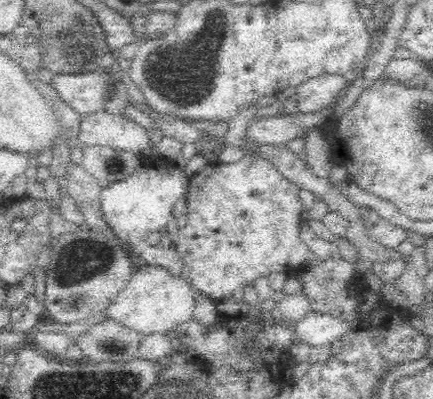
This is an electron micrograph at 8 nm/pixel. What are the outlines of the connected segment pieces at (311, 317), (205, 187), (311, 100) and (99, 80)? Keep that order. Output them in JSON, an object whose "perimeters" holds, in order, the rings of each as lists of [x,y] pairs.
{"perimeters":[[[[310,312],[295,324],[295,335],[298,342],[310,346],[332,344],[350,332],[350,325],[344,318],[328,313]]],[[[244,156],[242,160],[238,162],[232,162],[232,164],[223,163],[212,163],[208,164],[200,172],[194,174],[191,179],[187,182],[187,192],[185,194],[186,201],[188,201],[187,212],[187,222],[184,227],[178,228],[178,242],[176,242],[176,251],[179,256],[182,257],[184,267],[188,268],[185,273],[186,279],[189,281],[190,286],[193,290],[202,294],[206,299],[210,299],[212,303],[216,306],[219,303],[230,299],[240,288],[240,286],[245,286],[249,282],[252,283],[256,278],[267,277],[272,273],[283,272],[289,277],[292,275],[297,275],[298,272],[306,270],[306,266],[318,267],[321,264],[320,258],[311,250],[299,236],[301,221],[300,208],[301,208],[301,198],[300,198],[300,188],[290,182],[287,178],[284,178],[280,172],[274,170],[274,165],[268,161],[268,159],[262,160],[262,157],[254,158],[254,156]]],[[[323,72],[319,75],[314,75],[313,80],[303,80],[298,83],[294,93],[299,109],[298,112],[313,113],[332,105],[338,100],[337,94],[344,88],[346,81],[347,78],[342,75]]],[[[100,66],[96,70],[84,74],[53,75],[50,85],[56,92],[56,98],[64,100],[66,105],[77,112],[82,119],[87,114],[104,110],[106,102],[114,94],[116,81],[114,81],[110,68]]]]}

